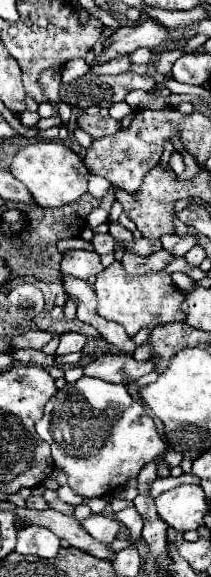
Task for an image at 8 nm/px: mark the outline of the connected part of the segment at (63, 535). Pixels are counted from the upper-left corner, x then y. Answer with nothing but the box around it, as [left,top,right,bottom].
[16,507,116,561]

